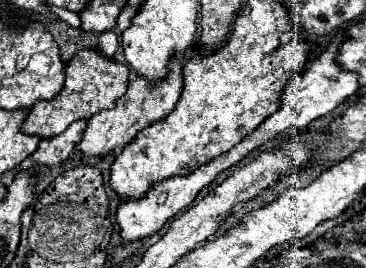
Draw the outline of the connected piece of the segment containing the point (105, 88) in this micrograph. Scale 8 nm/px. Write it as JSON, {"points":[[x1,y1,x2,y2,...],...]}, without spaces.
{"points":[[80,50,72,56,72,60,66,64,66,82,60,94,52,100,38,100,24,126,22,132,26,134,36,134,40,138,52,138,60,132,64,132,74,120,80,118,92,118,94,114,108,110,116,104,116,100,126,92,130,70,124,64,118,64,112,58,102,56,100,50]]}

